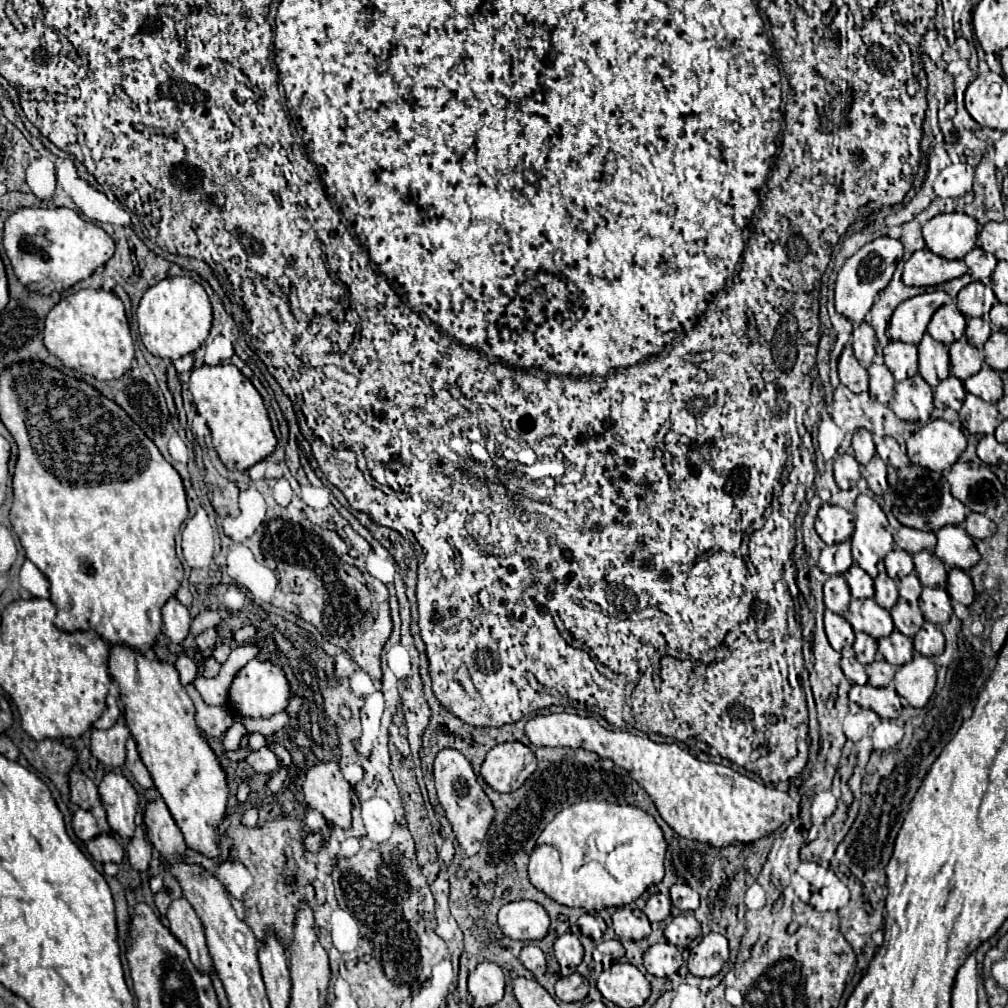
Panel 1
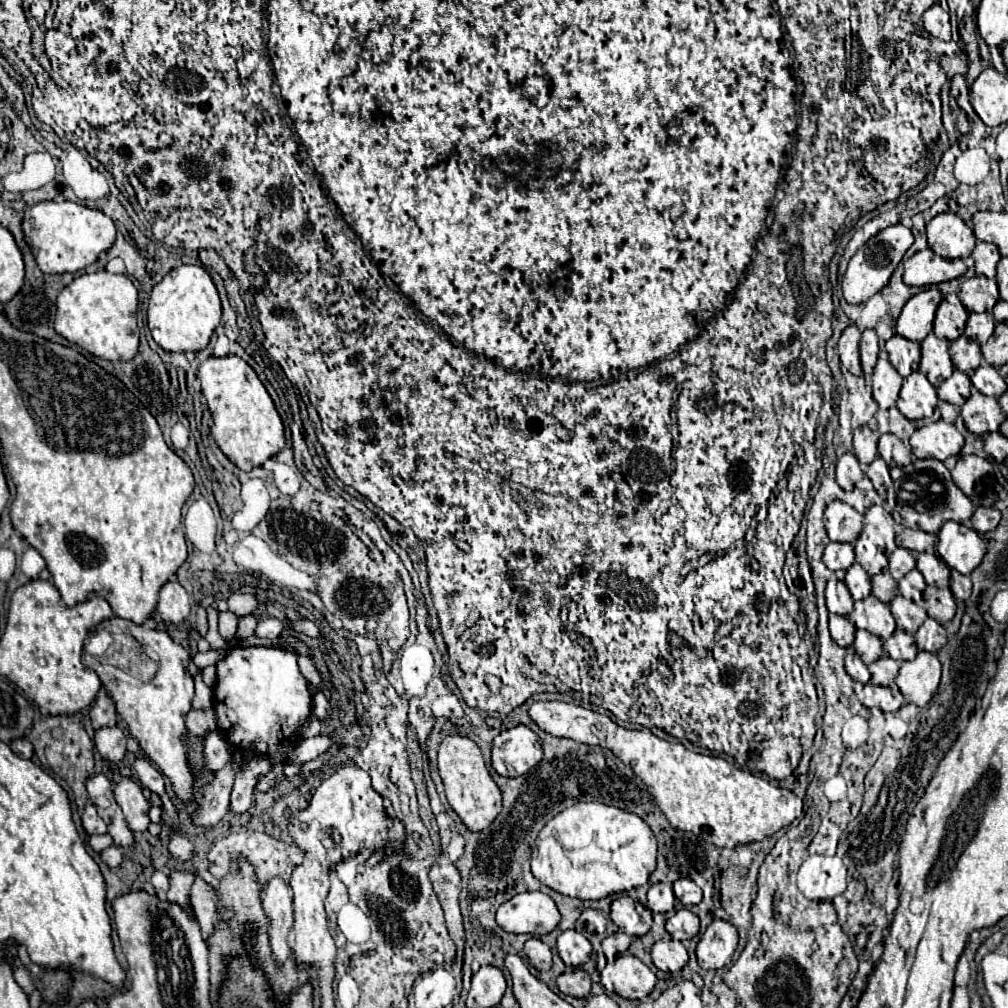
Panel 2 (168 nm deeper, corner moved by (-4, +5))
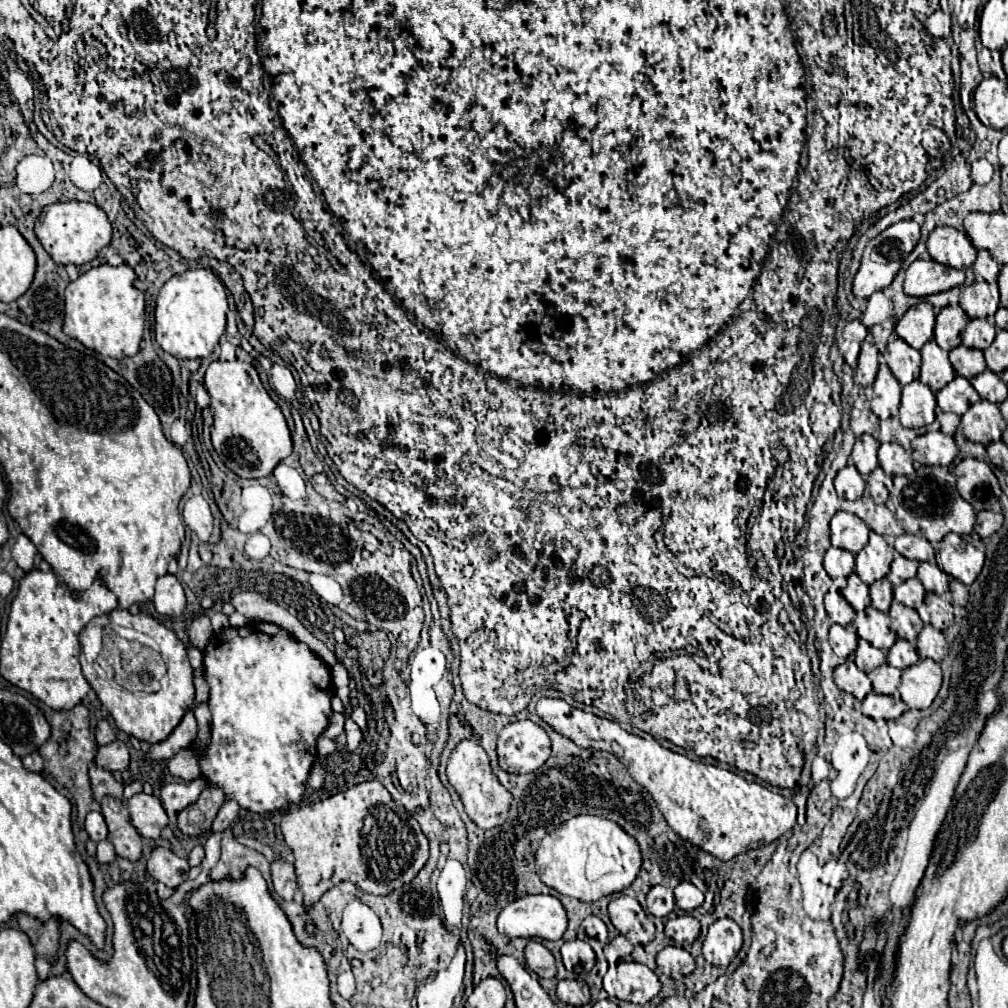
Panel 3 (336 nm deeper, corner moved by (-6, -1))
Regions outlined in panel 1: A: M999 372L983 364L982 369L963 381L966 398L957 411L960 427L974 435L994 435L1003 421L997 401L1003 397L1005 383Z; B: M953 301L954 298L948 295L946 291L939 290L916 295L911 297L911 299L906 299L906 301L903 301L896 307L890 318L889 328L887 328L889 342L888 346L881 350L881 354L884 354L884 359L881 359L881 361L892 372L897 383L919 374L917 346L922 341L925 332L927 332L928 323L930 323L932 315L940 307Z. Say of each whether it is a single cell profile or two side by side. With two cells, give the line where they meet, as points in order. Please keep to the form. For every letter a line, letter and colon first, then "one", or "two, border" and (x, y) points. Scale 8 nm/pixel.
A: two, border (967, 393), (969, 392), (996, 404)
B: two, border (889, 340), (901, 340), (913, 343), (916, 346)

